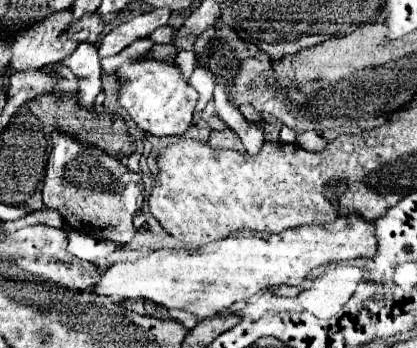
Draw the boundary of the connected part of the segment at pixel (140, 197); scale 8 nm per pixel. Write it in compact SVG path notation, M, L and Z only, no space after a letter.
M52 131L50 137L52 151L42 189L44 205L48 209L56 209L70 229L84 229L86 233L100 235L104 241L112 241L116 245L128 243L136 233L132 225L134 215L144 203L144 185L140 175L102 149L80 143L62 131Z

